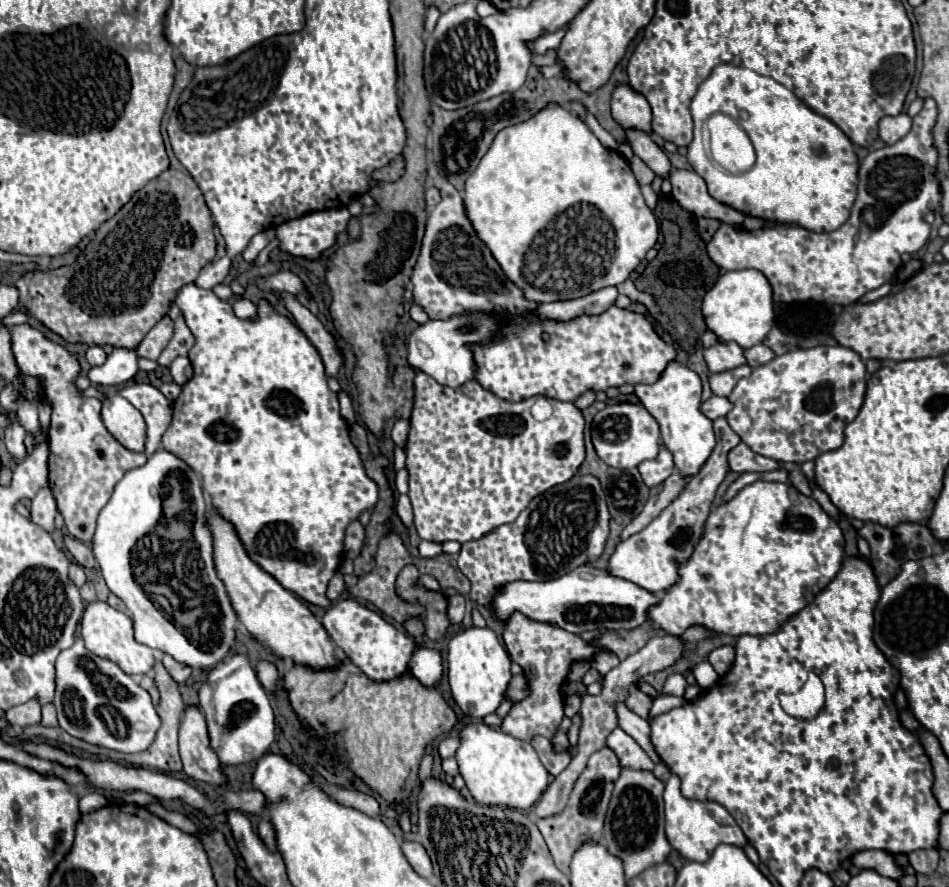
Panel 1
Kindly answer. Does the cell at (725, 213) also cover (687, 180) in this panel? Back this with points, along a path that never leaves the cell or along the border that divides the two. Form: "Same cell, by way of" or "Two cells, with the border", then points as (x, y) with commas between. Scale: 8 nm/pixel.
Same cell, by way of (704, 203)

